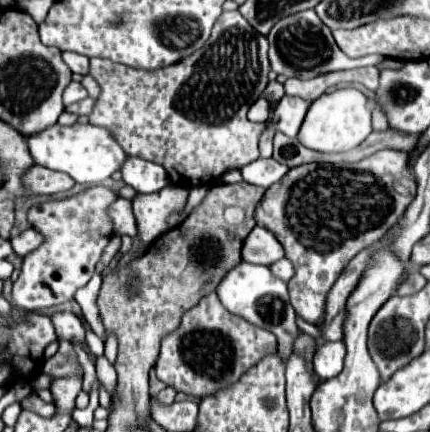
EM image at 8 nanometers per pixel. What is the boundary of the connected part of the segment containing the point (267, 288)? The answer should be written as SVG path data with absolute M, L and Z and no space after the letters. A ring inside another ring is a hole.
M240 262L236 264L232 270L226 272L224 280L220 280L220 284L216 286L216 294L220 298L220 302L224 304L226 310L230 310L232 314L268 328L272 334L276 334L278 338L278 356L284 362L288 358L288 354L292 354L294 350L294 340L298 338L298 326L296 326L296 312L290 304L288 298L288 290L286 284L272 276L272 272L268 272L268 266L256 266L256 264L248 264L248 262Z

